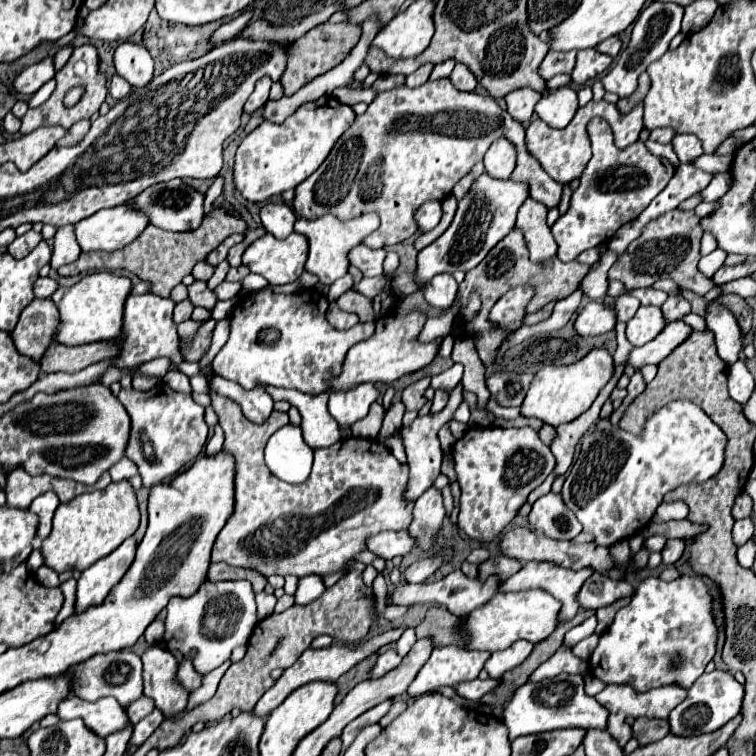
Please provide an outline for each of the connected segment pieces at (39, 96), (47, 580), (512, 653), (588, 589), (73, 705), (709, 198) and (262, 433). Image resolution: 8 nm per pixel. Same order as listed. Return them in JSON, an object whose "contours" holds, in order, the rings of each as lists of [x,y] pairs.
{"contours":[[[[48,80],[32,98],[30,98],[30,108],[36,108],[36,106],[40,106],[50,94],[52,94],[52,90],[54,90],[54,80]]],[[[40,566],[36,570],[36,576],[38,576],[40,584],[44,584],[44,586],[58,586],[60,584],[58,582],[58,574],[52,568],[48,568],[48,566]]],[[[518,640],[518,642],[514,642],[514,644],[512,644],[510,648],[506,648],[506,650],[492,652],[490,658],[486,660],[484,668],[486,668],[486,672],[488,672],[492,678],[500,678],[504,672],[508,672],[508,670],[520,666],[520,664],[528,658],[528,654],[532,652],[532,648],[534,648],[534,644],[530,644],[530,642],[526,642],[526,640]]],[[[592,574],[578,592],[578,604],[584,610],[596,610],[616,602],[618,598],[632,596],[634,590],[624,580],[612,580],[606,574]]],[[[70,696],[60,702],[58,716],[62,720],[82,718],[84,724],[90,730],[98,732],[98,736],[102,738],[130,724],[130,718],[126,716],[126,708],[122,708],[114,698],[100,698],[96,702],[86,702],[86,700],[78,700],[78,696]]],[[[714,174],[712,182],[702,192],[698,192],[702,196],[702,202],[714,202],[720,196],[724,196],[726,190],[730,188],[730,182],[732,182],[730,174]]],[[[212,392],[210,396],[212,396],[212,408],[216,410],[220,426],[226,436],[222,450],[234,456],[236,460],[236,480],[234,480],[236,508],[214,542],[212,562],[226,562],[230,566],[252,568],[262,572],[264,576],[334,574],[342,570],[354,556],[366,550],[366,540],[374,536],[374,532],[402,530],[410,526],[414,502],[404,498],[404,488],[408,484],[408,464],[398,462],[384,444],[368,438],[348,436],[328,448],[316,448],[310,478],[302,484],[286,484],[268,472],[264,464],[264,446],[266,440],[278,428],[289,423],[288,414],[274,410],[266,422],[254,424],[246,420],[242,408],[238,408],[234,400]]]]}

